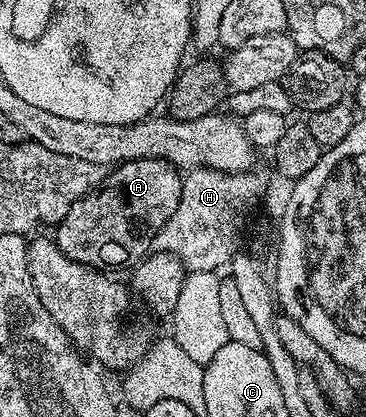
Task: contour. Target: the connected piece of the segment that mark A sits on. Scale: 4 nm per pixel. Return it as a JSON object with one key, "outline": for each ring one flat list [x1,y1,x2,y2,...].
{"outline":[[165,157,160,159,136,159,124,161,111,168,102,178,102,182,92,191,88,191,72,207,68,207,68,215,59,221,52,239,68,255,68,259,78,261,81,265,106,267,102,265,133,266,151,252,158,230,172,219,172,211,176,211,176,203,180,203,183,174,171,165]]}

